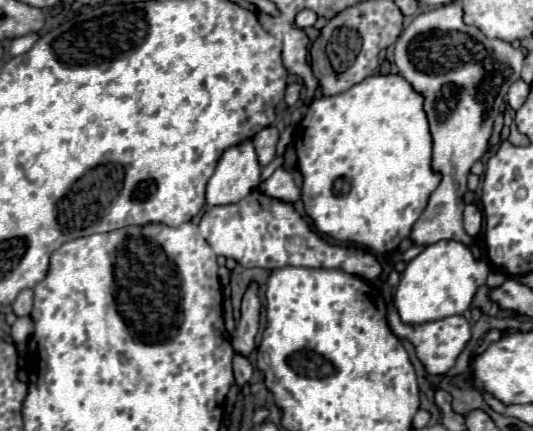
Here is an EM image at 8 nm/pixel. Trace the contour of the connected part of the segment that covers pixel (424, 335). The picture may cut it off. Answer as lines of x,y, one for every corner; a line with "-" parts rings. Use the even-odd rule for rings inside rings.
390,309
388,323
394,335
408,339
414,345
416,355
420,363
424,365
424,369
428,371
428,375
444,375
456,363
456,357
462,353
462,349
466,347
470,339
470,325
462,315
454,315
454,317
446,317
446,319
432,321
432,323
422,323
422,325
404,325
400,317
396,315
396,311

